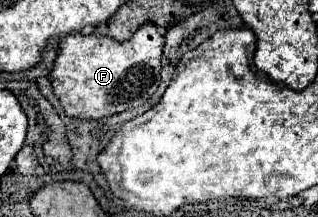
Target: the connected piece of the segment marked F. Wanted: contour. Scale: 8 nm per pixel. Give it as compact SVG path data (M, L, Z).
M154 23L142 25L128 41L114 41L104 35L66 35L60 41L60 53L54 61L54 71L50 75L52 89L60 99L68 117L78 119L104 119L126 109L144 105L160 85L160 69L162 69L162 49L164 49L164 35L158 31Z

